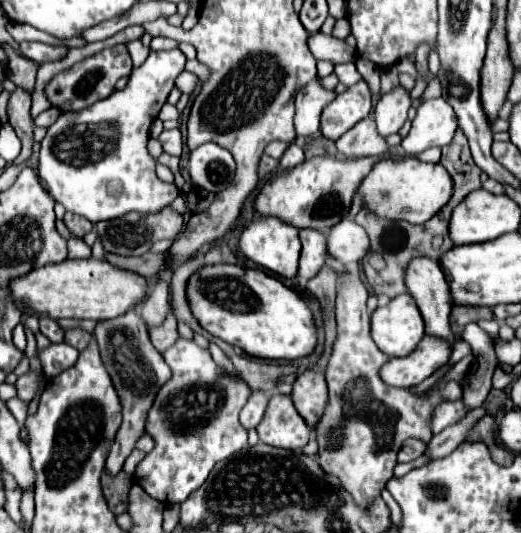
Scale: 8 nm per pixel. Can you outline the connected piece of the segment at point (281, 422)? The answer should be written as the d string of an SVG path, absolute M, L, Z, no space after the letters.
M274 394L268 402L262 422L256 426L256 432L264 444L286 450L298 450L308 444L312 430L296 412L290 396Z

